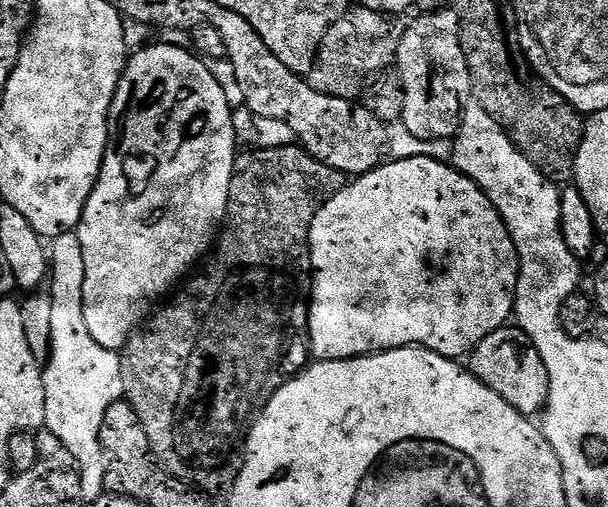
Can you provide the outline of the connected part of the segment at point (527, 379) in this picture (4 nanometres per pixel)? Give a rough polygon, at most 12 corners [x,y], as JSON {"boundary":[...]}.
{"boundary":[[519,327],[491,331],[467,368],[527,418],[549,398],[547,367]]}

